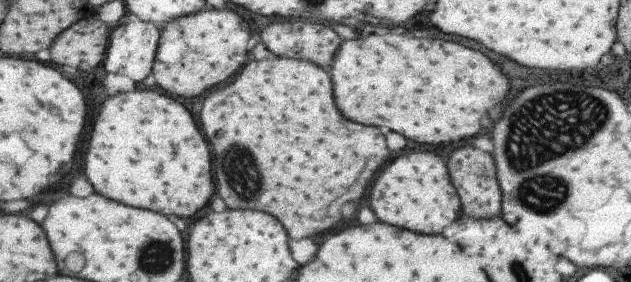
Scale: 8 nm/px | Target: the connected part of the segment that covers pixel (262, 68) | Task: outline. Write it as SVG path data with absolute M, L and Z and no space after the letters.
M273 57L247 63L247 69L243 69L233 83L205 99L201 125L215 149L217 191L225 203L233 209L261 209L275 215L295 239L335 227L343 219L343 205L347 201L359 201L367 185L377 177L379 167L389 159L389 147L385 149L381 129L349 121L337 109L329 73L311 61Z

